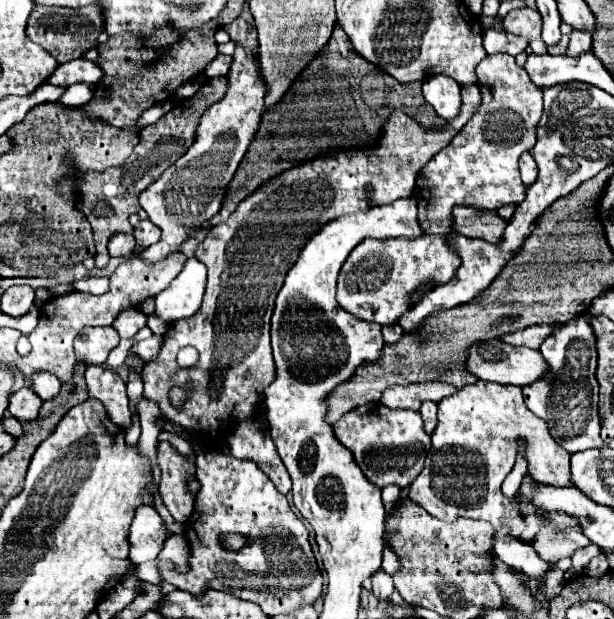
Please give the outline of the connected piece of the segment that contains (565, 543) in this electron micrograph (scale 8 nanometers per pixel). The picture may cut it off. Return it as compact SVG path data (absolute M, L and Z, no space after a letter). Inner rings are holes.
M543 519L539 533L533 541L533 547L547 563L553 563L563 557L571 557L577 547L583 547L589 543L591 541L585 539L585 535L581 533L579 527L559 529L549 519Z

